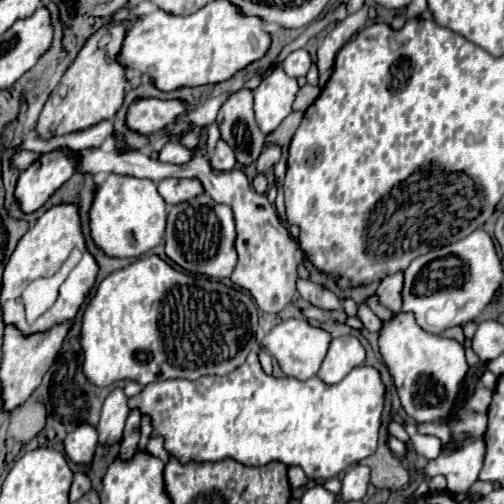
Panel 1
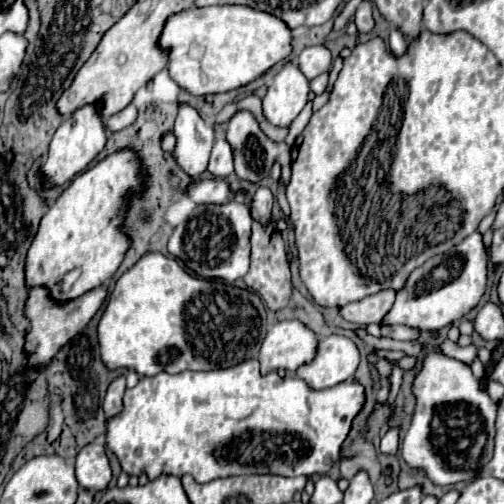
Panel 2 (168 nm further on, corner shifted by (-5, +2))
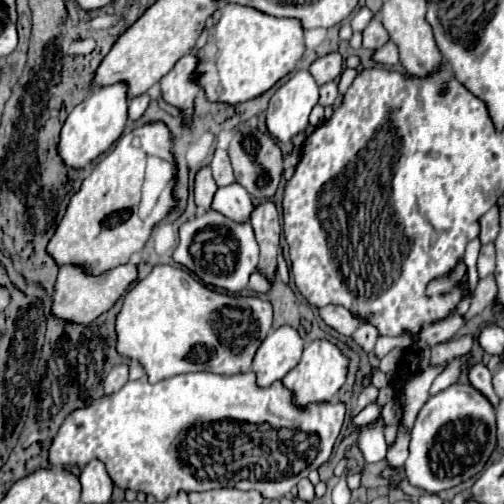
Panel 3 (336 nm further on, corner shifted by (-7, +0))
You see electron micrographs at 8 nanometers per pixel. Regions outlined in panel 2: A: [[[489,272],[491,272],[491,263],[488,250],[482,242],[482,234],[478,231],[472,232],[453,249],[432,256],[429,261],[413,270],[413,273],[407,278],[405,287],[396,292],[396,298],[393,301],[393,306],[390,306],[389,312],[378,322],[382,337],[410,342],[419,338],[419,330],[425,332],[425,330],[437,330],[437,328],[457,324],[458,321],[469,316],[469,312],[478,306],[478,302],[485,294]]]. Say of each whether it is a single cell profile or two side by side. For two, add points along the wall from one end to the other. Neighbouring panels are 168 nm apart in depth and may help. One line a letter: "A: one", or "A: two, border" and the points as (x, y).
A: two, border (381, 327), (404, 324), (415, 327), (418, 330)

